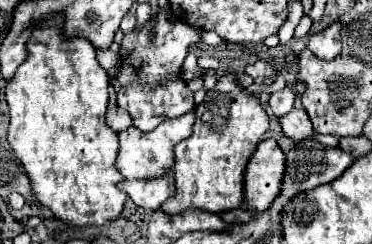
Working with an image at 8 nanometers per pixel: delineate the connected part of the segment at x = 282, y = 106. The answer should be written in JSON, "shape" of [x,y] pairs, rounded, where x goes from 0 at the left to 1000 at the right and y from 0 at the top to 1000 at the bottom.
{"shape":[[[763,357],[758,373],[742,373],[726,389],[726,447],[742,480],[774,463],[785,439],[790,439],[790,406],[796,406],[796,381],[780,365],[780,357]]]}

